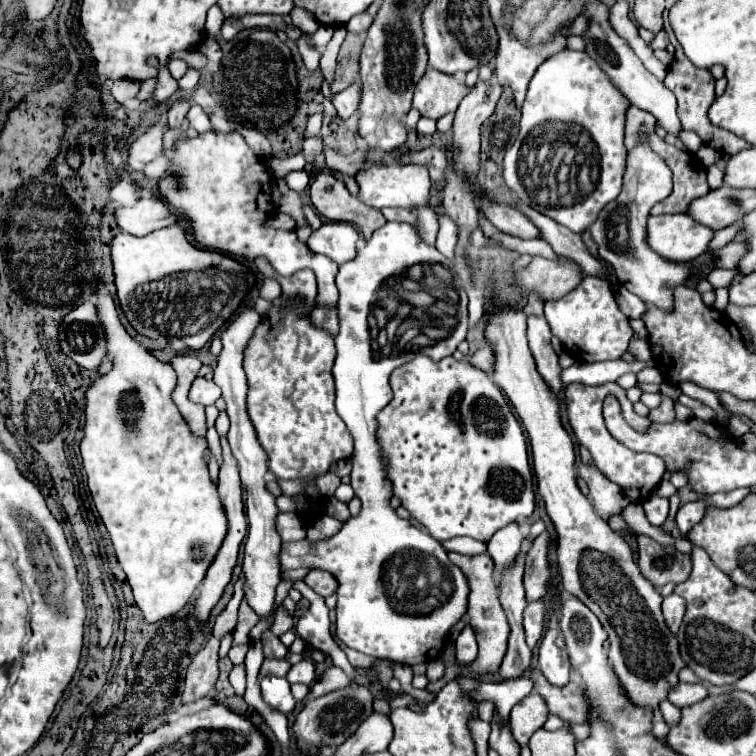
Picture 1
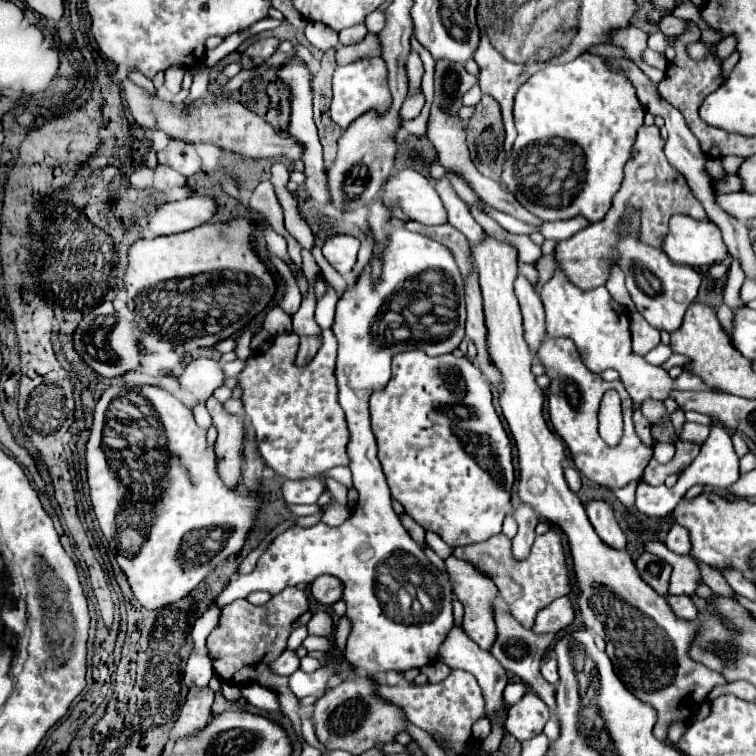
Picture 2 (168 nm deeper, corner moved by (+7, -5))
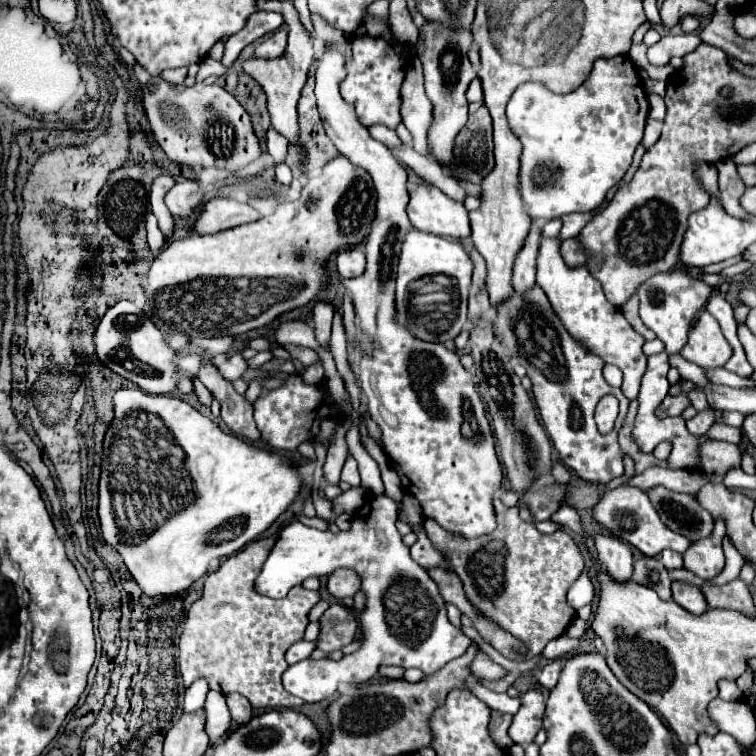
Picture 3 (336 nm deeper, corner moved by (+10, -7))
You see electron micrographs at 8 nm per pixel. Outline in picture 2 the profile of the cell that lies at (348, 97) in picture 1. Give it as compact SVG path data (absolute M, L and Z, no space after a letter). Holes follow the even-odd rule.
M363 57L335 69L331 117L341 129L347 129L357 117L361 117L367 111L385 113L389 107L391 107L391 93L387 85L387 67L381 57Z

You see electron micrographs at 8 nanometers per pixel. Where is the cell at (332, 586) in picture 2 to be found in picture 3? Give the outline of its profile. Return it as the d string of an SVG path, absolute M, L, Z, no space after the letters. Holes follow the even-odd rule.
M336 569L330 577L328 577L328 593L342 601L346 597L354 597L360 591L360 577L356 575L356 571L348 571L348 569Z

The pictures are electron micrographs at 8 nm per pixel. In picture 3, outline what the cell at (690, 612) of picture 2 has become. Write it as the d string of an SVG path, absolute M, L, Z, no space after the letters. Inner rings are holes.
M678 581L672 583L672 599L686 611L692 611L694 615L702 615L708 609L708 603L704 601L704 595L700 589Z

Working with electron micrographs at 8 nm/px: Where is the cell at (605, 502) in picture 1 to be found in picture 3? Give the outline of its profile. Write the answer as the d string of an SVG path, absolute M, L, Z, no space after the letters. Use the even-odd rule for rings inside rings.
M604 533L594 535L594 543L606 571L616 579L630 579L632 563L634 563L630 547L622 539Z

